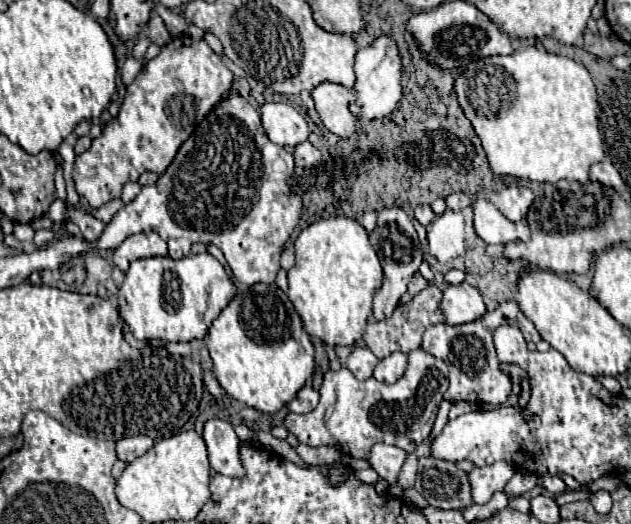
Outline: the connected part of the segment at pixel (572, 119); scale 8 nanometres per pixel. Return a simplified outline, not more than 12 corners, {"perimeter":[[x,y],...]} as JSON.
{"perimeter":[[535,45],[455,91],[489,167],[585,183],[605,157],[589,71]]}

